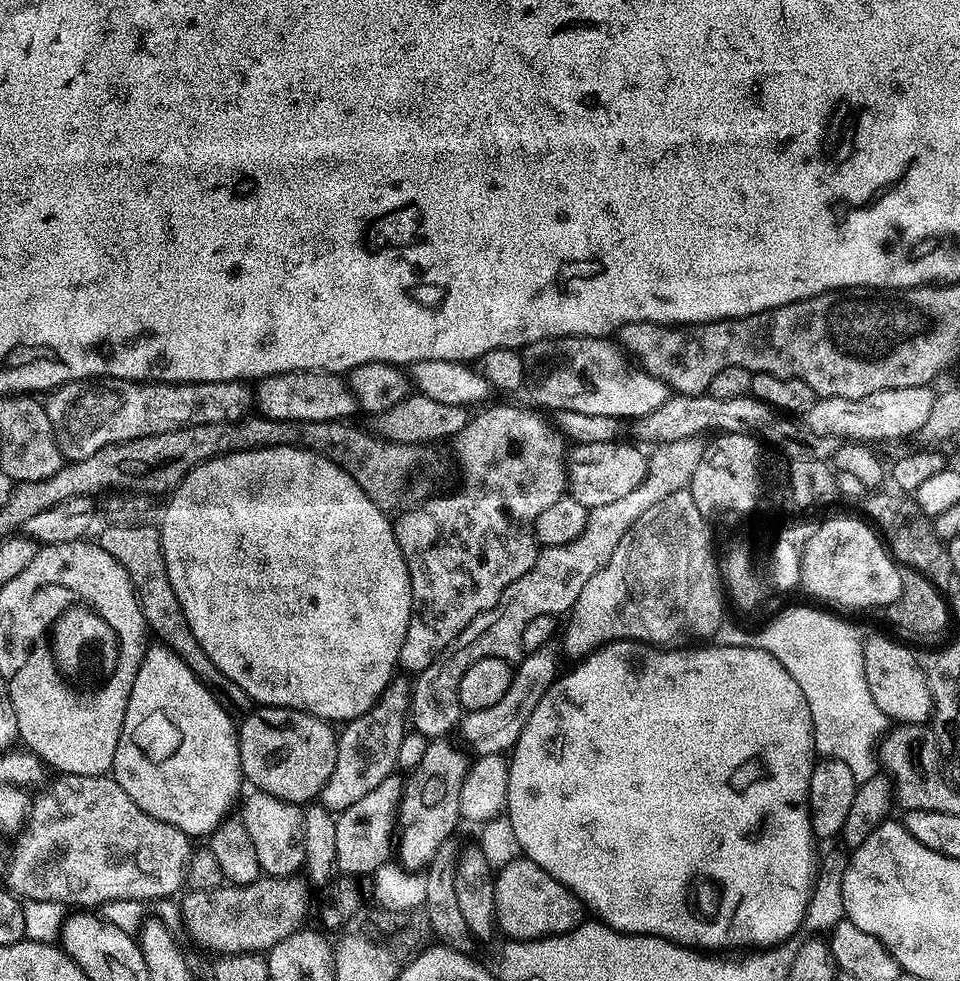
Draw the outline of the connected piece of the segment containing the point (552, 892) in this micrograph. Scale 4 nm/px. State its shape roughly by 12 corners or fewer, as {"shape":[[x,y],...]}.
{"shape":[[533,860],[495,873],[508,940],[542,940],[586,920],[584,904]]}

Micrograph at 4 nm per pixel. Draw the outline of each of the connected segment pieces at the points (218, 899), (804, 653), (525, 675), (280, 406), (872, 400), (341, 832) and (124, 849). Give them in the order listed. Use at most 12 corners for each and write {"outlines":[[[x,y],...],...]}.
{"outlines":[[[300,876],[189,891],[182,924],[216,954],[301,931]],[[788,608],[740,640],[782,662],[812,707],[817,753],[861,784],[890,721],[859,630]],[[549,642],[515,665],[506,694],[461,719],[477,757],[516,745],[558,679]],[[283,372],[255,385],[259,415],[345,422],[358,405],[335,372]],[[937,389],[817,399],[808,427],[848,442],[904,440]],[[391,774],[337,815],[335,869],[390,859],[403,783]],[[111,775],[32,802],[7,887],[96,910],[163,901],[194,855]]]}

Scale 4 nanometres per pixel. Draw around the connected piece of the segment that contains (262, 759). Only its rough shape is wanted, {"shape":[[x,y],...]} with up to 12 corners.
{"shape":[[256,706],[240,771],[285,804],[315,801],[335,768],[329,721]]}

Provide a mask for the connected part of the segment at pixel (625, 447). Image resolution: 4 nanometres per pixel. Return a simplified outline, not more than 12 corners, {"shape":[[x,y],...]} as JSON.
{"shape":[[590,442],[567,453],[568,483],[592,508],[626,498],[648,473],[634,445]]}

